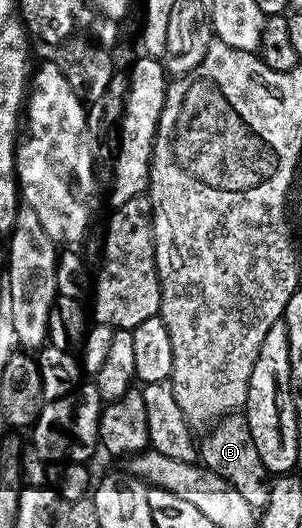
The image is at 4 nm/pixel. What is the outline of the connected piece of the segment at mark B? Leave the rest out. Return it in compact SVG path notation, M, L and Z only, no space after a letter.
M243 412L223 417L207 430L205 437L208 438L198 445L198 457L204 468L226 479L226 483L230 483L230 487L234 487L234 491L238 491L238 495L250 503L253 511L263 511L268 502L270 474L262 459L258 459L258 447L254 447L254 435L250 435L250 423L244 418Z

